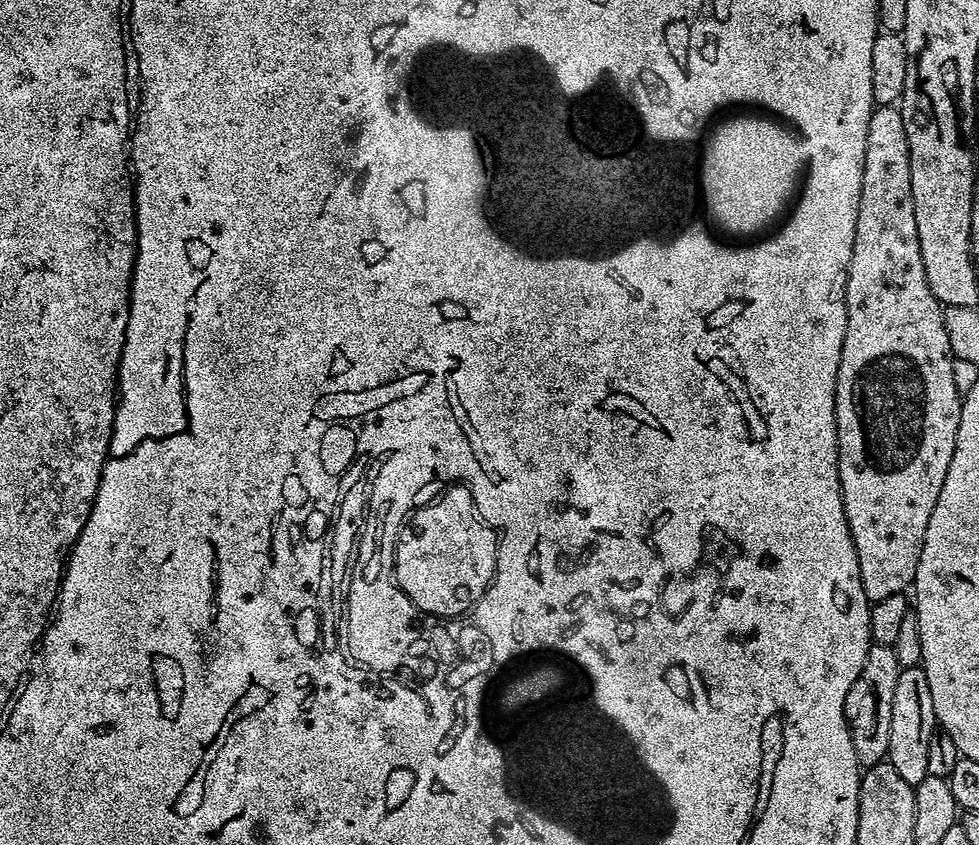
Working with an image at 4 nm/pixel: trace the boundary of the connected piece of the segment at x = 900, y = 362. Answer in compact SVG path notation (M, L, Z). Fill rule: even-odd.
M876 106L872 109L870 126L866 130L866 158L864 159L864 169L862 170L862 194L858 202L858 226L854 230L854 250L850 258L848 267L848 281L846 282L846 310L848 311L848 321L846 322L846 338L842 346L842 358L838 366L838 378L836 379L836 433L838 434L838 474L840 475L840 489L842 490L842 502L846 510L846 522L850 526L850 534L854 542L854 550L858 554L858 570L862 578L862 590L870 602L890 598L890 594L899 592L907 593L913 587L918 562L922 554L922 546L926 538L926 526L930 526L930 514L934 514L934 506L938 502L938 494L942 494L942 482L946 482L946 470L950 470L950 458L954 458L954 442L958 438L958 422L960 421L960 406L962 403L962 394L954 386L954 370L952 369L952 351L950 342L946 338L944 329L944 313L940 301L930 294L930 286L926 282L925 271L922 270L922 256L918 246L918 226L914 222L914 198L912 197L912 187L910 186L910 154L908 153L908 143L906 142L906 126L902 126L902 114L899 107L896 106Z

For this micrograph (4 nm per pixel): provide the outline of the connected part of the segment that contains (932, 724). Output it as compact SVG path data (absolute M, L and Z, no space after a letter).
M923 667L901 668L898 687L894 690L894 711L890 713L890 746L886 760L906 783L915 786L927 778L926 754L930 734L937 728L934 698L930 698L930 682L926 682Z

